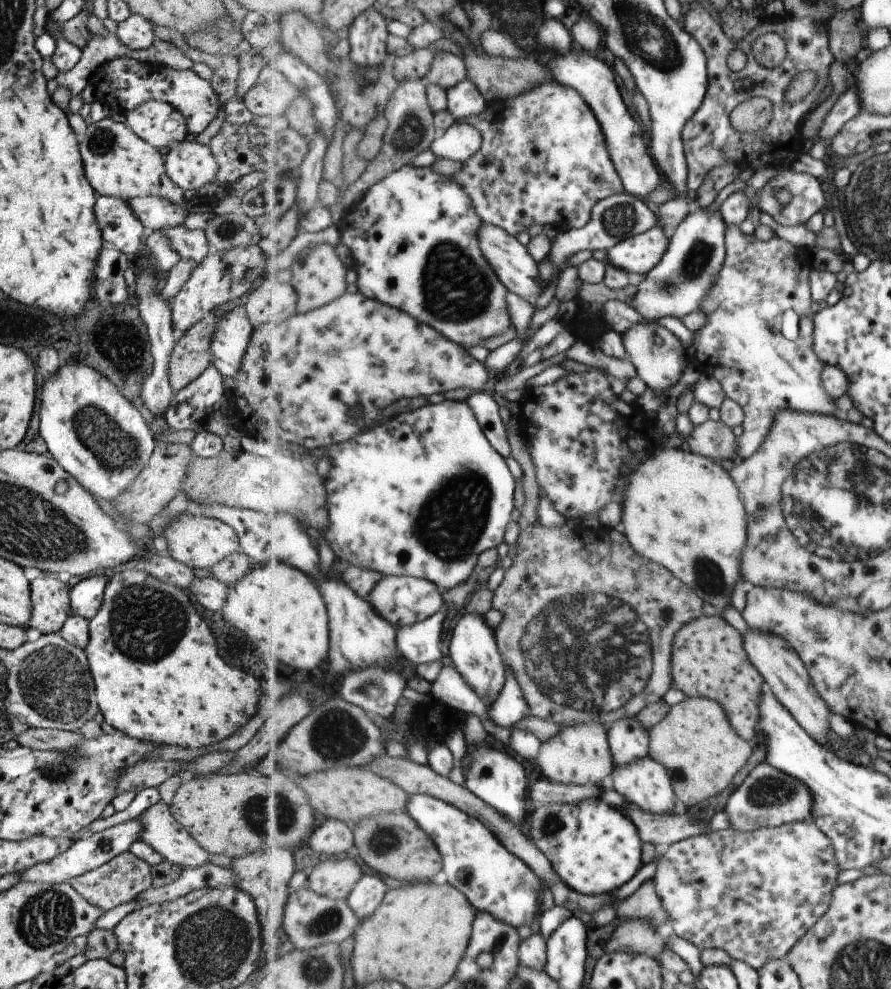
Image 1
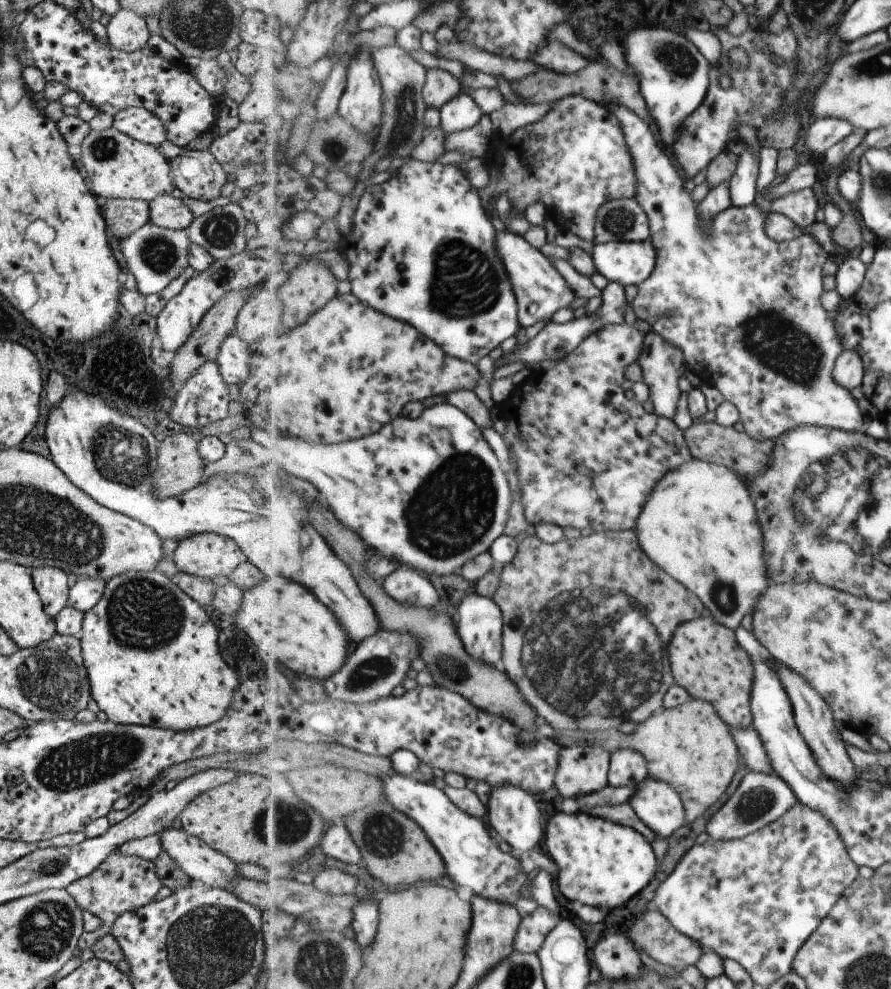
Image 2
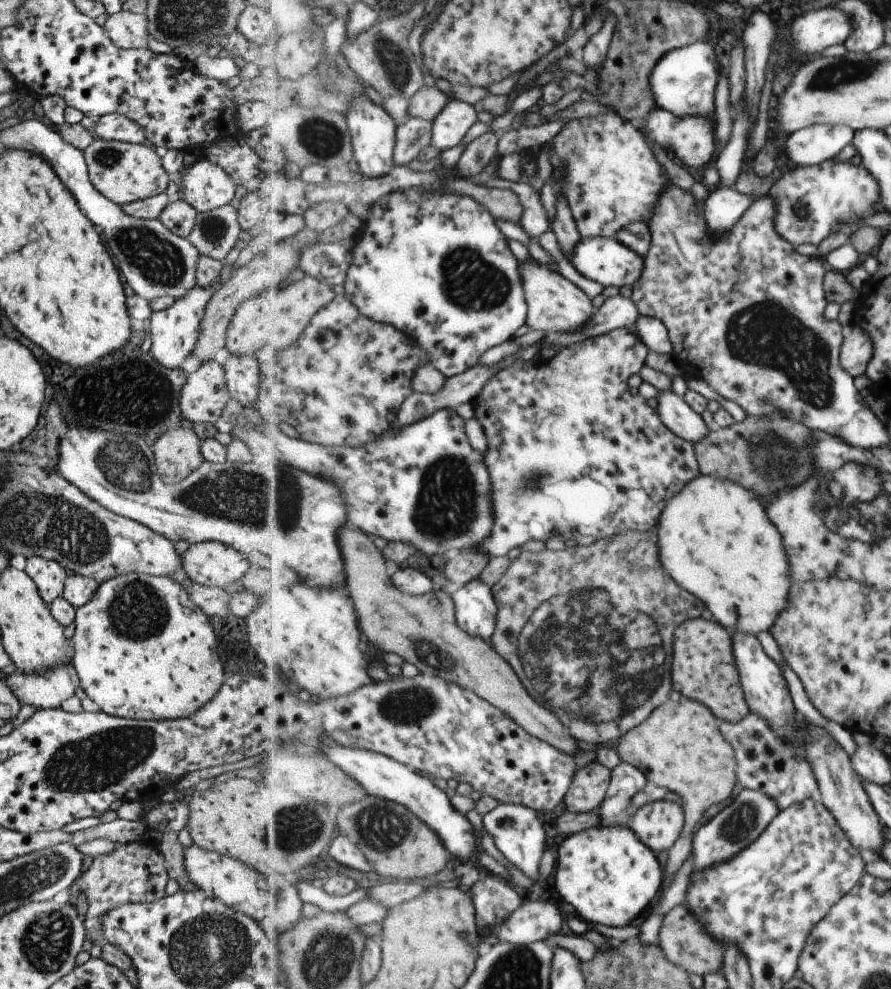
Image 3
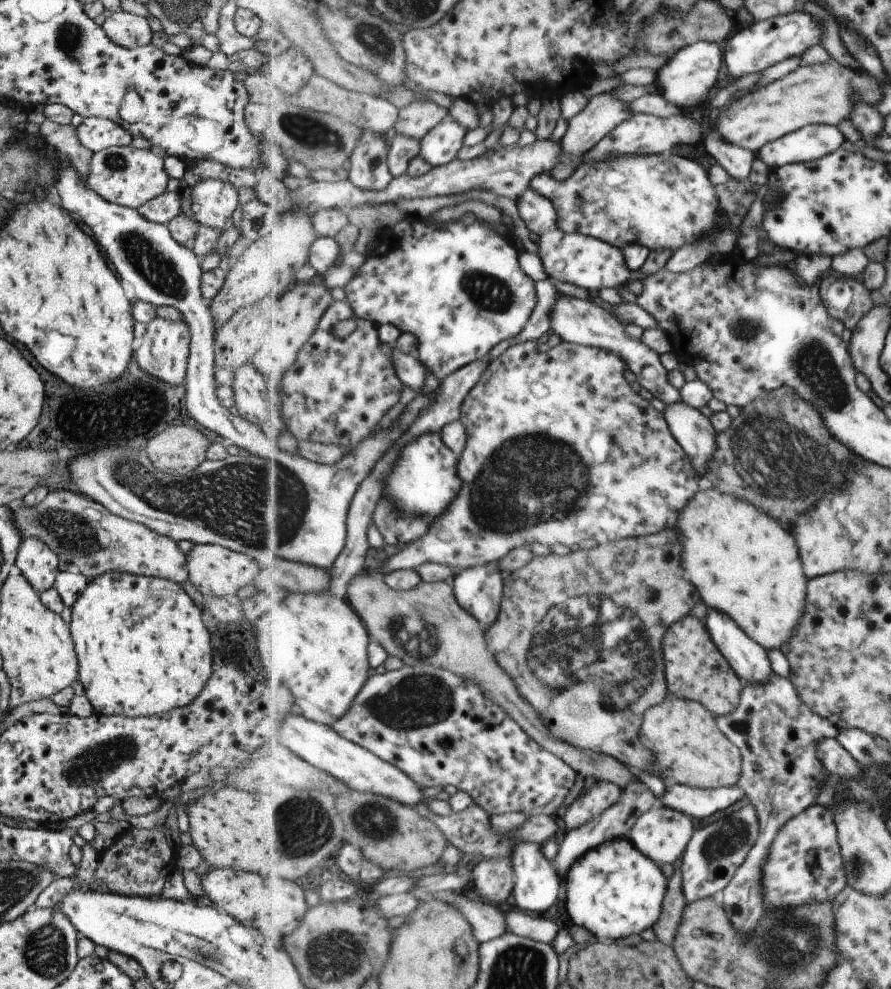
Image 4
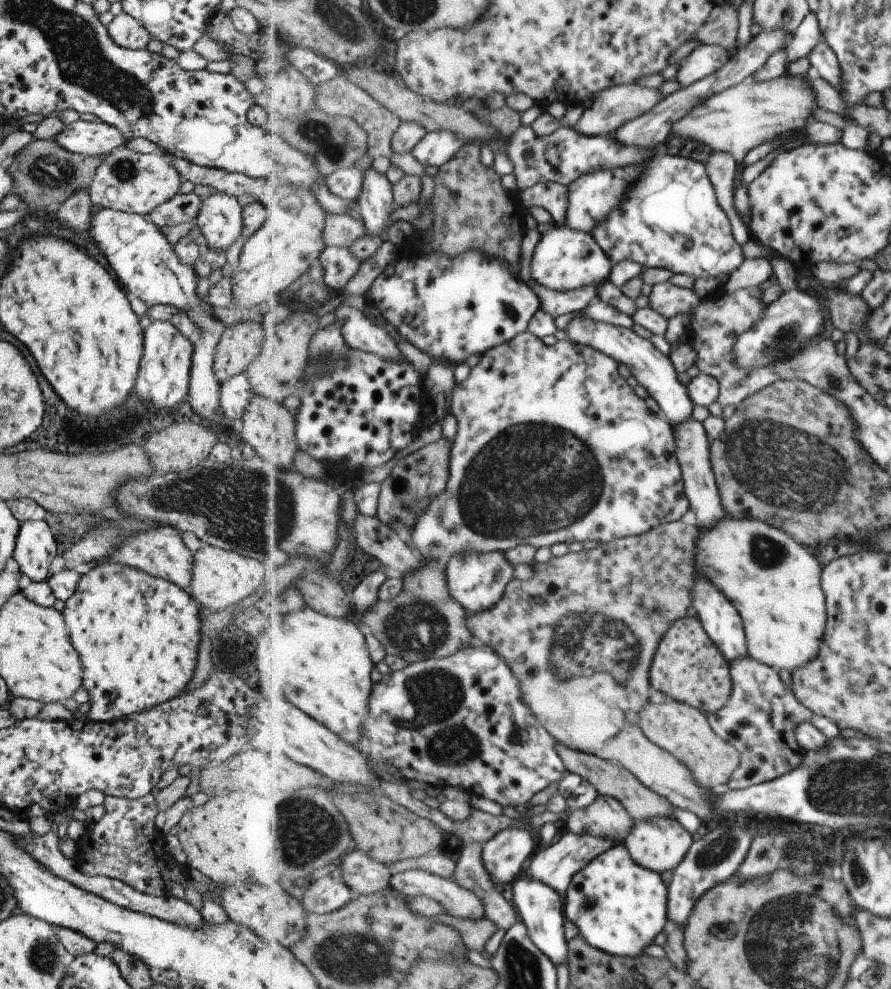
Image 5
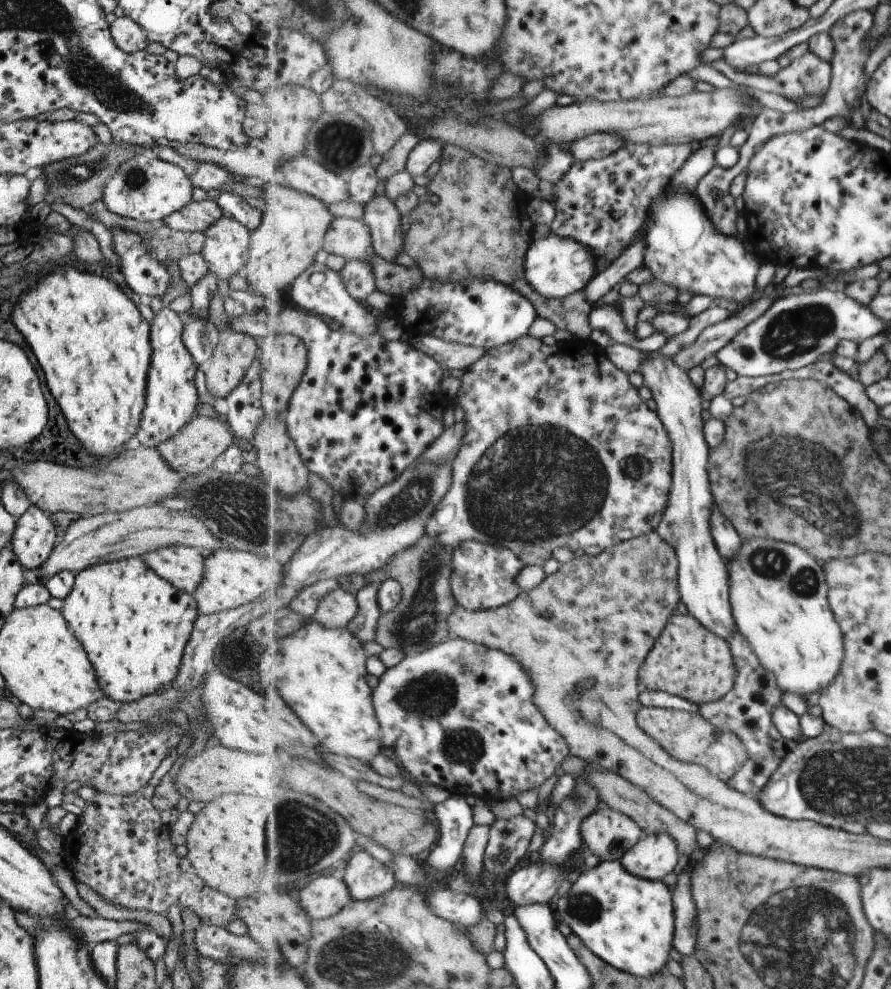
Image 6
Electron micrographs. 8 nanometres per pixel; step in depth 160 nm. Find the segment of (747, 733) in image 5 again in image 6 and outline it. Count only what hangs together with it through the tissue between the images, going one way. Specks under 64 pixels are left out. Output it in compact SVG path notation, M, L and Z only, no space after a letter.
M740 632L727 640L734 654L735 666L738 668L734 689L721 700L699 706L699 712L719 730L733 731L742 740L750 762L743 765L727 784L743 794L757 797L790 752L791 745L780 733L774 721L774 712L784 703L783 690L775 673L762 665L758 654L755 654L750 642Z

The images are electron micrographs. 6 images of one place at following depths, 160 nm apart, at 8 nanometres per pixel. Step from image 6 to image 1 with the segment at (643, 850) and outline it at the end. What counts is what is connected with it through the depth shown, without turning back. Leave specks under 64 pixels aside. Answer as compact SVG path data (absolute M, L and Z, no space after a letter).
M650 754L629 764L615 767L609 781L613 784L614 789L628 800L629 804L638 806L645 812L667 814L681 811L681 805L674 794L670 771Z

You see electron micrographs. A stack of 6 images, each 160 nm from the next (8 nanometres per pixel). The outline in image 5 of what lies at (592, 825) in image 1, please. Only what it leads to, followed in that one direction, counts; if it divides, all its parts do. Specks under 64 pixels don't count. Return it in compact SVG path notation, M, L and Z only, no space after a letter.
M615 845L594 858L586 867L574 874L565 898L567 920L574 922L580 935L591 946L621 957L638 957L645 954L655 938L666 932L670 924L669 894L661 873L641 866L631 856L626 845Z

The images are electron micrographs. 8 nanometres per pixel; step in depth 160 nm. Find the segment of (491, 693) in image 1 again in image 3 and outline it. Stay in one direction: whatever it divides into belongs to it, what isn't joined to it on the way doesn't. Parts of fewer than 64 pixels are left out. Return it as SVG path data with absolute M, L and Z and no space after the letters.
M481 578L471 581L452 594L460 626L488 642L498 625L498 607L493 587Z

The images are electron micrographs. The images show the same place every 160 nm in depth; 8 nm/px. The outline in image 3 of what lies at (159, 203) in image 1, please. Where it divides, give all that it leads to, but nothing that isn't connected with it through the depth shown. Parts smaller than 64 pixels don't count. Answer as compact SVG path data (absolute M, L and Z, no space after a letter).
M178 199L167 203L163 210L160 210L157 219L173 234L186 238L193 228L196 213L196 210L184 199Z

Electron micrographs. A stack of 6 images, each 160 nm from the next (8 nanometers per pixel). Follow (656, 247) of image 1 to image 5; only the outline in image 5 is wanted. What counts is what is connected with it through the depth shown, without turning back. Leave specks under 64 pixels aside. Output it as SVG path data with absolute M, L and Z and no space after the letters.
M553 224L553 228L542 236L535 248L531 262L531 278L549 290L570 293L585 286L599 286L601 282L608 281L614 266L614 262L611 262L611 258L595 241L593 235Z

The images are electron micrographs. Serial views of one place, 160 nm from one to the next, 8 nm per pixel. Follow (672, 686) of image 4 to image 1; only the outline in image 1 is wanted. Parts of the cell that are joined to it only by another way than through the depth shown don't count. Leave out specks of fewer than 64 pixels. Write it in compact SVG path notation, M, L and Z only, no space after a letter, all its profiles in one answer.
M701 615L688 622L674 638L674 684L687 697L712 698L723 705L731 724L744 739L759 738L760 704L767 686L744 649L744 636L725 618Z

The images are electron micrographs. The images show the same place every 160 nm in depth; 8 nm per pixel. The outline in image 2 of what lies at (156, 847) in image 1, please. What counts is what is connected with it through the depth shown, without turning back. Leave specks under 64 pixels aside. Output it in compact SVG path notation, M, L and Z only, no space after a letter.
M169 827L162 830L157 836L162 850L177 863L177 866L189 879L197 880L200 884L210 887L228 890L231 881L241 878L235 872L235 862L223 853L211 848L211 846L201 839L188 835L183 829Z

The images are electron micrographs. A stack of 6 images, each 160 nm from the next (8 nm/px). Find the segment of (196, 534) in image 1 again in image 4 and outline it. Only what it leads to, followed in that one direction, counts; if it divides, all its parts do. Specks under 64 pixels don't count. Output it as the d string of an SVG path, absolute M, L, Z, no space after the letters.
M197 543L186 555L188 580L199 590L203 597L205 595L226 597L227 595L240 594L245 590L249 591L255 576L262 567L254 559L221 545Z

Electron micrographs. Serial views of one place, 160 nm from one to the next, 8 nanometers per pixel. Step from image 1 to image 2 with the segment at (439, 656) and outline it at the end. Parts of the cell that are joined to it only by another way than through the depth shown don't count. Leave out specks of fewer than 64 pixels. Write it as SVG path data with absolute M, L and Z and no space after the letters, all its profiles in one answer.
M379 631L376 635L369 637L357 650L349 656L348 661L343 668L333 677L329 677L323 686L328 698L337 699L353 704L372 703L379 699L390 697L397 686L402 686L403 680L407 678L407 672L411 670L413 662L421 656L421 650L424 644L413 634L405 631Z

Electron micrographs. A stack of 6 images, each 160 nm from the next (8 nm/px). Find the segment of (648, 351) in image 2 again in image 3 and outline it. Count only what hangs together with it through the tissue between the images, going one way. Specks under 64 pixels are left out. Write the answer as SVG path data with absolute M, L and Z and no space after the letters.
M673 390L659 391L656 409L662 421L675 434L692 443L702 441L711 429L707 428L705 420L687 404L684 397L675 394Z

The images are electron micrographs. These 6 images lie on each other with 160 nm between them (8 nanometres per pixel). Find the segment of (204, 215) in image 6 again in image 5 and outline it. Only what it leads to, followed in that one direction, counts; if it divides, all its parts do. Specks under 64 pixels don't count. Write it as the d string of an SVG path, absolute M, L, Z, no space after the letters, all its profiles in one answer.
M177 193L168 201L154 206L147 214L147 220L156 227L173 226L194 220L199 208L201 208L201 197L192 193Z

